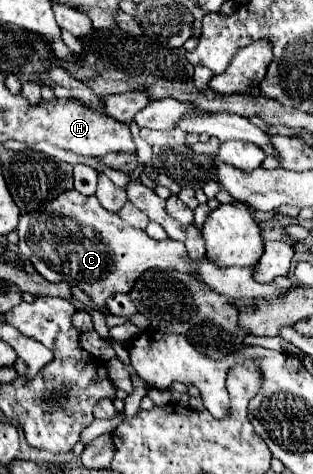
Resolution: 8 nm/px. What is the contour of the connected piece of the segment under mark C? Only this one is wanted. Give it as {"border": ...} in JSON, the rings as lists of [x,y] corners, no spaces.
{"border":[[[75,190],[63,192],[51,200],[45,210],[45,216],[21,216],[19,220],[19,250],[31,260],[35,270],[49,282],[67,282],[79,286],[87,296],[93,298],[95,306],[107,308],[107,298],[115,292],[131,292],[135,280],[151,268],[173,268],[179,272],[191,272],[201,282],[205,282],[215,292],[231,300],[241,298],[277,298],[285,294],[293,282],[287,276],[279,276],[269,284],[259,284],[253,280],[255,268],[219,268],[211,260],[203,258],[199,262],[191,260],[185,244],[179,244],[171,238],[155,242],[143,230],[129,226],[117,214],[107,212],[95,196],[83,196]]]}

